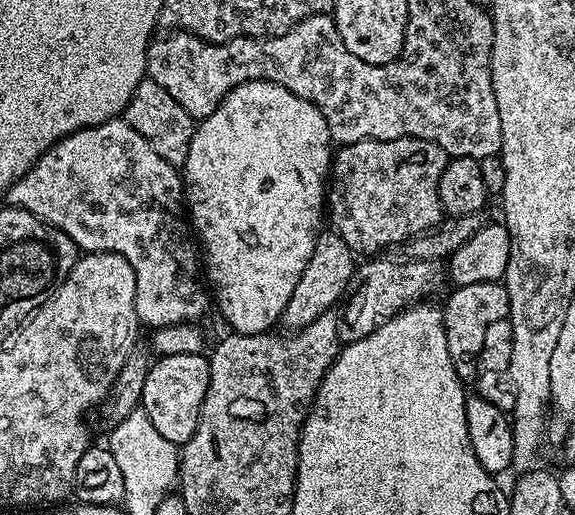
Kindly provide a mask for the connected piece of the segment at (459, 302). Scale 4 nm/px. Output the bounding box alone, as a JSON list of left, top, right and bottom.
[443,282,509,377]

